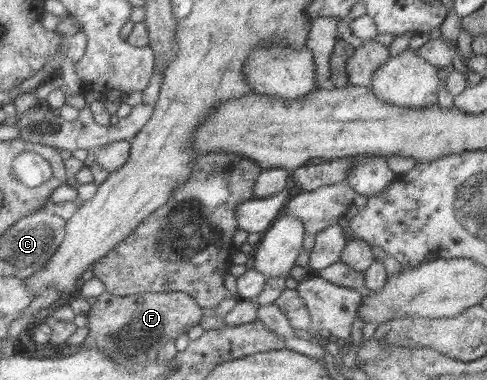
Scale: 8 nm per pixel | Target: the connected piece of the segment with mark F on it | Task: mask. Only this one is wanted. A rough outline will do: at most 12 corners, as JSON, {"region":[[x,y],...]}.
{"region":[[184,292],[103,293],[80,350],[153,364],[200,325]]}

